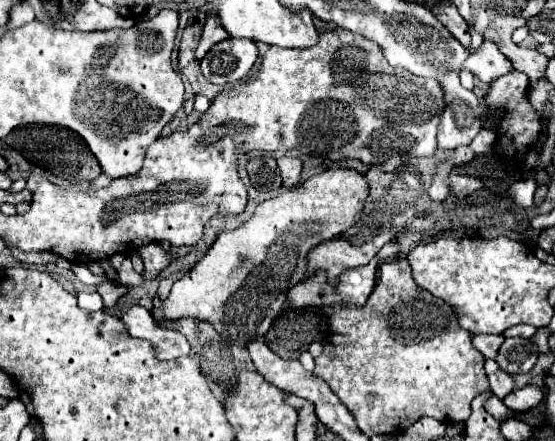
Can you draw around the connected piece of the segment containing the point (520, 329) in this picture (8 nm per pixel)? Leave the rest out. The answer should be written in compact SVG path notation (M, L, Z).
M518 324L518 326L510 328L510 330L506 330L506 332L504 332L504 336L522 336L522 338L532 338L532 336L534 336L534 332L536 332L536 328L534 328L534 326Z

